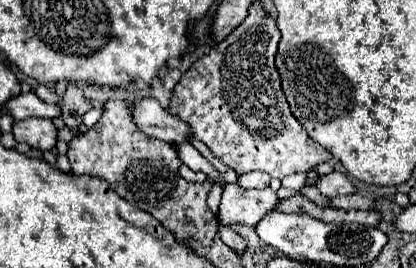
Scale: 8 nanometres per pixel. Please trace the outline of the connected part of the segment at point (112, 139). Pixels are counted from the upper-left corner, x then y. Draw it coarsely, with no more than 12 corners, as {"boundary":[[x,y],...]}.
{"boundary":[[123,100],[69,142],[73,176],[107,180],[177,242],[207,248],[213,182],[179,176],[175,146],[139,132]]}

